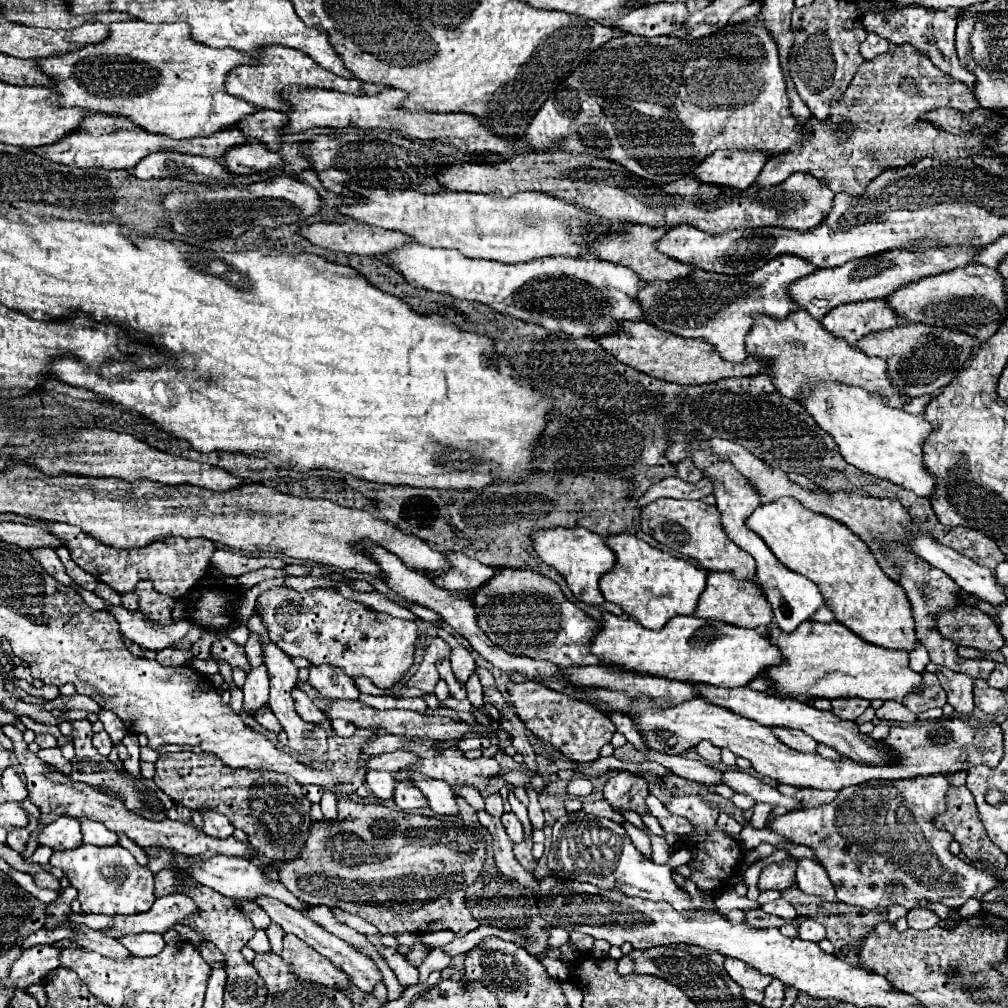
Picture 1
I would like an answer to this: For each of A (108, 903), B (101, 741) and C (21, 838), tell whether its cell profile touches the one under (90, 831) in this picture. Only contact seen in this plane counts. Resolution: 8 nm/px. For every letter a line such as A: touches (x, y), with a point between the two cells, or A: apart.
A: touches (98, 845)
B: apart
C: apart

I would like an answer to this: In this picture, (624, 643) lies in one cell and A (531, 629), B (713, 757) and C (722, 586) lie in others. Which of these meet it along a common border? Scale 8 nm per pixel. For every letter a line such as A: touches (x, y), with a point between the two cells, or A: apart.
A: touches (591, 642)
B: apart
C: touches (730, 623)

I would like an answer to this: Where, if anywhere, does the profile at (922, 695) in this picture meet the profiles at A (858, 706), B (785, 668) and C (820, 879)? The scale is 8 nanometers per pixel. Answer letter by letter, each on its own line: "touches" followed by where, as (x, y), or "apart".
A: apart
B: touches (914, 688)
C: apart

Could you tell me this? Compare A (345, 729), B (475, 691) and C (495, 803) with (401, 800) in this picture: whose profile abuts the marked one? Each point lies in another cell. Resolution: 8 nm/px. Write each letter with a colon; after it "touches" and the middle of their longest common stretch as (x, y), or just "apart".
A: apart
B: apart
C: apart

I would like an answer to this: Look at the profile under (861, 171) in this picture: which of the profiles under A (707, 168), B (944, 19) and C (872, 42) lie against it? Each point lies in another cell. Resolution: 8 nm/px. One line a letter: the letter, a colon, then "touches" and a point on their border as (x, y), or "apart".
A: touches (761, 168)
B: touches (933, 62)
C: touches (879, 54)

